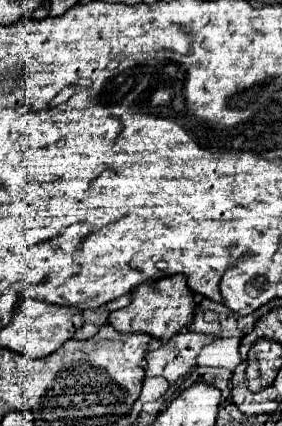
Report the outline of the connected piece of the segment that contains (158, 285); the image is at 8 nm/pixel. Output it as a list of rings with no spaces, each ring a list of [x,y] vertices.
[[[170,275],[150,283],[142,283],[130,293],[130,297],[130,305],[110,313],[108,319],[108,323],[120,333],[148,333],[156,339],[168,341],[172,335],[182,331],[194,317],[194,293],[186,285],[184,275]]]

